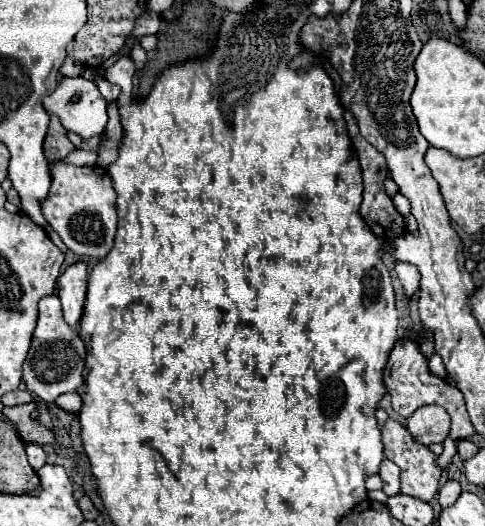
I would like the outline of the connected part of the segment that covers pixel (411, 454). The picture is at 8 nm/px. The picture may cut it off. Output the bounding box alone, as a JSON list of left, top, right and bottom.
[382,420,442,502]

